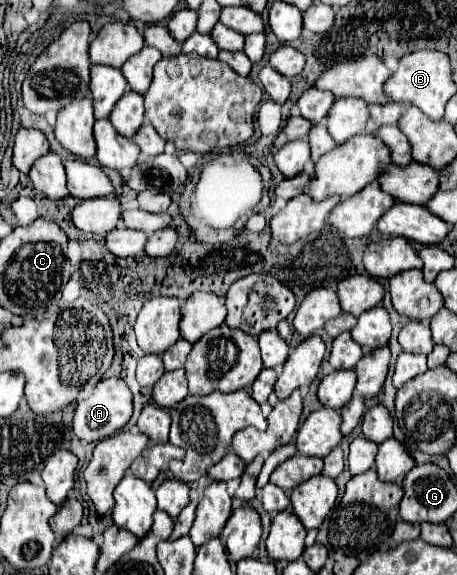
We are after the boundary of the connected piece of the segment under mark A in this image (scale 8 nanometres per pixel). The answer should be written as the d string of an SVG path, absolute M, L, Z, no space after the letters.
M110 377L98 381L84 397L80 397L72 425L74 425L74 433L82 441L100 441L120 431L130 417L132 417L132 393L122 379Z

